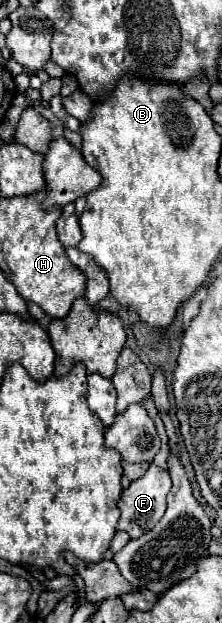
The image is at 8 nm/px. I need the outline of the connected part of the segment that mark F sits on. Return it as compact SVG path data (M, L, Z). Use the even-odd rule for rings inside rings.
M151 464L145 476L133 480L131 486L121 494L121 518L117 522L117 530L127 532L131 538L139 538L151 530L165 514L165 498L169 490L169 472L157 464Z

